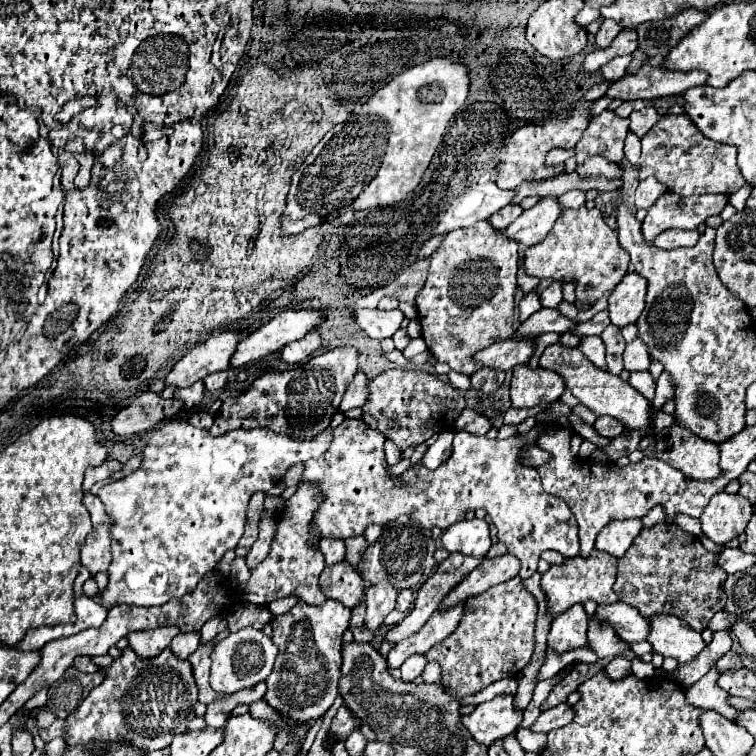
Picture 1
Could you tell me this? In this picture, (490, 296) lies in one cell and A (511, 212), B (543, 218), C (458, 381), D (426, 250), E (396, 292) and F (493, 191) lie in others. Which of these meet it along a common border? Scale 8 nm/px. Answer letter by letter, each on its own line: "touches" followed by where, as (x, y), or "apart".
A: touches (494, 228)
B: touches (512, 240)
C: touches (460, 372)
D: touches (438, 246)
E: touches (424, 282)
F: touches (466, 226)

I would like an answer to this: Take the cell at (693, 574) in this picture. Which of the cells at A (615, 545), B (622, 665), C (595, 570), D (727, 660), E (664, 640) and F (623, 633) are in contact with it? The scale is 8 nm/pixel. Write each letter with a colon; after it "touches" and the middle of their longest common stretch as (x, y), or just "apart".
A: touches (631, 544)
B: apart
C: touches (615, 580)
D: apart
E: touches (676, 616)
F: touches (633, 607)

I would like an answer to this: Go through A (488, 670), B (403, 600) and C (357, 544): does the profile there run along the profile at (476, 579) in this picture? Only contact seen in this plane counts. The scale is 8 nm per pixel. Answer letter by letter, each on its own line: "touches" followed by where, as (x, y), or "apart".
A: touches (490, 587)
B: apart
C: apart

